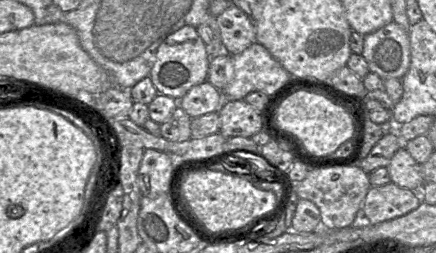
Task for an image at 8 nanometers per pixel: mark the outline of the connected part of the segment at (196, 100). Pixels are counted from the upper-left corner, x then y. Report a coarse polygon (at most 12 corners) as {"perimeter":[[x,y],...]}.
{"perimeter":[[207,80],[179,101],[191,117],[218,112],[223,94]]}

